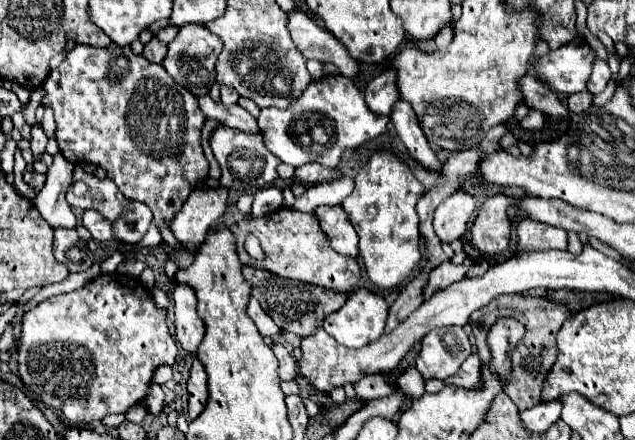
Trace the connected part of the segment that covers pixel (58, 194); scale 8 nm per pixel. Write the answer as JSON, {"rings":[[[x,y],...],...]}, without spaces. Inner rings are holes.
{"rings":[[[57,152],[53,156],[53,166],[47,172],[47,182],[33,202],[41,212],[41,216],[55,228],[57,226],[75,228],[77,224],[71,206],[65,202],[65,194],[71,188],[71,176],[73,176],[73,164],[65,162],[63,154]]]}

